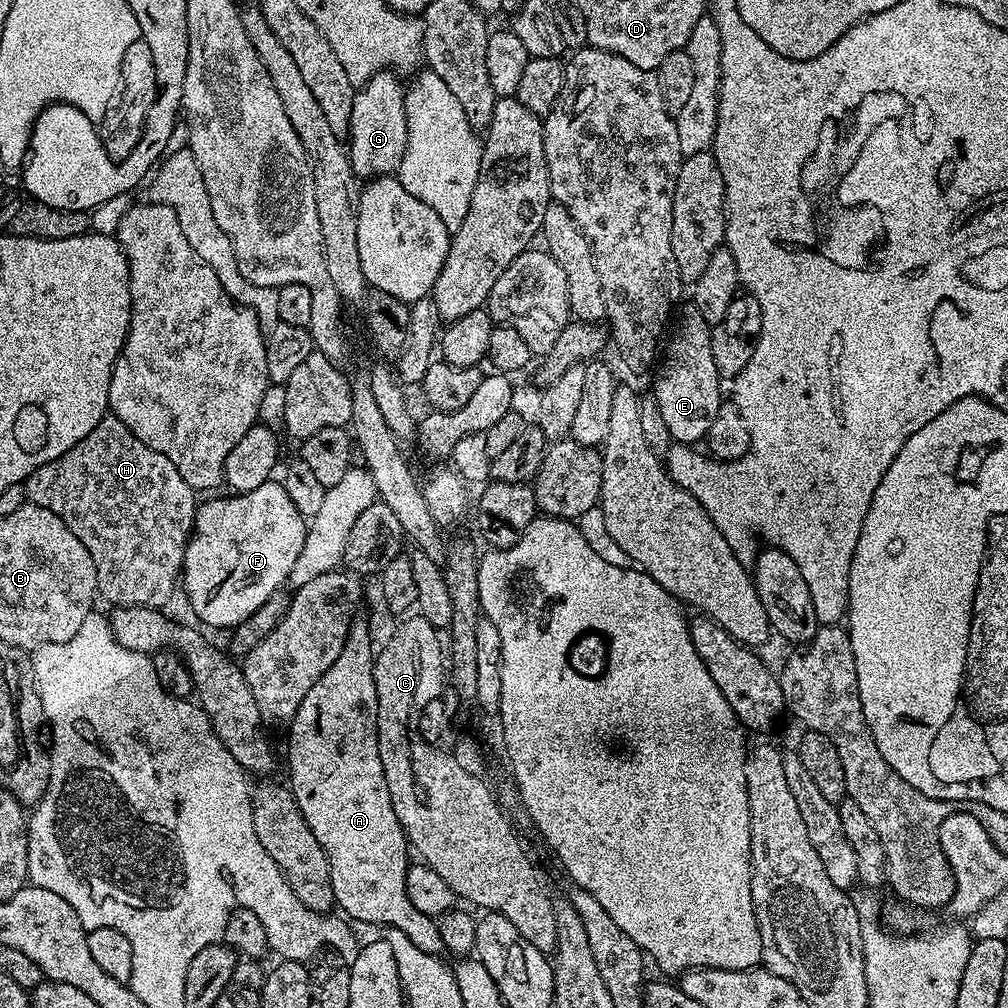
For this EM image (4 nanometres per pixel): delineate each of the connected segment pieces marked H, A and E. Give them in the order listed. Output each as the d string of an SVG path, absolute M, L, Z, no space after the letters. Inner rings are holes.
M105 414L98 422L98 426L94 426L94 430L90 430L90 434L86 434L86 438L82 438L82 442L78 442L70 450L66 450L66 454L62 454L54 462L34 470L34 474L28 476L22 487L27 503L37 504L58 514L58 518L62 518L62 522L66 522L66 526L74 534L74 538L78 538L78 542L82 542L82 546L86 546L86 550L90 550L90 558L94 558L96 567L97 593L103 599L105 596L110 602L109 605L122 608L163 609L164 603L175 592L178 592L178 581L181 579L184 566L184 551L188 545L188 537L192 535L192 523L196 520L197 489L191 488L186 482L186 478L182 478L182 474L178 474L178 466L174 466L174 462L170 462L170 458L166 454L154 450L149 444L138 439L117 416Z
M353 623L346 646L342 654L338 654L338 662L334 662L334 666L330 666L330 670L326 670L326 674L322 674L314 686L310 686L310 694L302 698L300 715L295 715L292 743L286 746L292 797L296 799L298 810L302 810L306 826L310 826L314 838L318 838L318 846L322 846L330 862L335 907L341 908L339 911L357 925L374 924L402 930L402 934L406 934L406 938L410 938L418 950L426 950L426 954L431 956L440 956L445 946L436 920L416 909L414 902L410 902L410 894L406 892L410 845L398 822L398 814L394 814L390 790L386 786L386 774L382 770L382 758L378 754L374 647L367 626L360 623Z
M669 339L659 364L654 397L663 421L669 427L675 443L699 445L699 440L701 443L707 437L710 424L714 422L722 403L722 397L720 397L722 377L718 366L714 366L712 340Z

